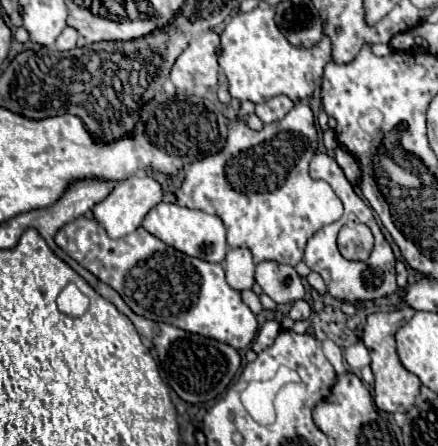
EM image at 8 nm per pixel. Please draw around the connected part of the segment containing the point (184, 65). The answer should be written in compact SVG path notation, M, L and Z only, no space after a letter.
M214 31L202 33L180 53L170 69L170 81L178 89L216 87L218 85L218 45L220 37Z

